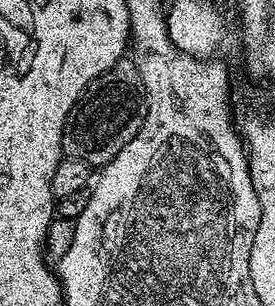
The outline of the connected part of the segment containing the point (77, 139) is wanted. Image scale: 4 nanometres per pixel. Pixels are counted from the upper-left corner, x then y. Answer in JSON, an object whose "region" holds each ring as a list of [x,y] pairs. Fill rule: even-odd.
{"region":[[[126,56],[111,68],[107,68],[107,72],[103,72],[103,76],[96,78],[81,93],[81,99],[77,101],[77,106],[69,113],[69,121],[65,123],[65,131],[61,141],[62,151],[68,157],[78,158],[89,163],[90,167],[103,167],[112,158],[119,156],[119,152],[123,152],[123,148],[127,148],[127,144],[131,144],[131,140],[137,135],[139,128],[143,128],[143,120],[148,111],[149,97],[145,91],[143,76],[137,65],[134,64],[132,57]]]}

